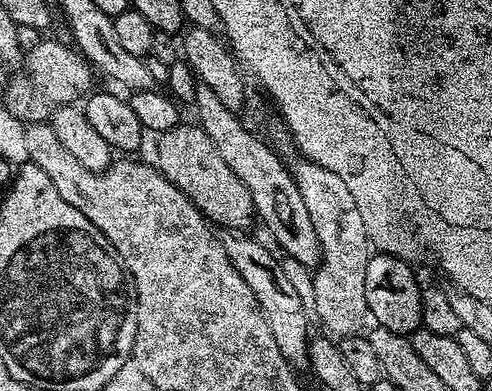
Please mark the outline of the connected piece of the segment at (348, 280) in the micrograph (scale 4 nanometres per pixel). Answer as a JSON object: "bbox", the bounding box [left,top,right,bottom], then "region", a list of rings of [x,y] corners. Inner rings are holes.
{"bbox":[300,186,373,340],"region":[[[343,186],[343,190],[303,190],[300,192],[308,209],[313,228],[316,230],[317,240],[320,244],[320,258],[318,265],[313,270],[313,291],[316,302],[313,314],[319,317],[319,322],[324,326],[328,335],[342,340],[358,335],[363,326],[363,321],[368,321],[367,301],[365,300],[365,268],[369,264],[373,253],[373,243],[367,232],[367,225],[363,217],[357,212],[357,202],[353,200],[353,192]]]}

